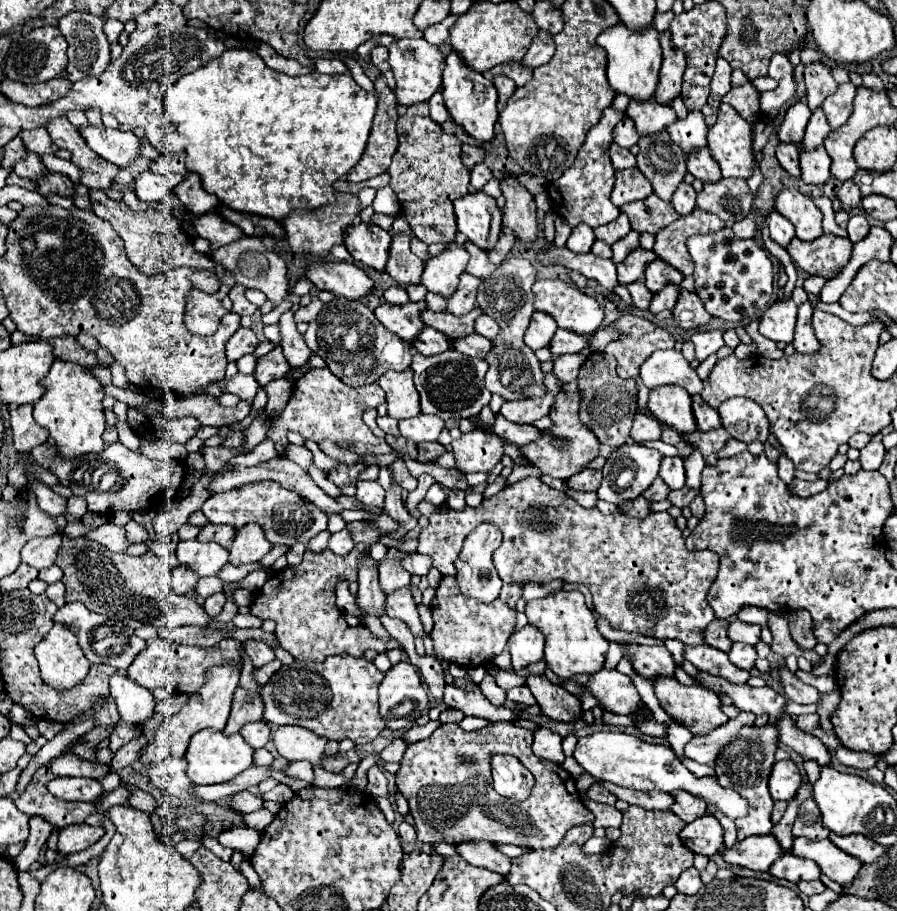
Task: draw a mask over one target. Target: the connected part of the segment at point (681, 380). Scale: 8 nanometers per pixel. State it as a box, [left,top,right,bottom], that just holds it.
[640,350,702,394]

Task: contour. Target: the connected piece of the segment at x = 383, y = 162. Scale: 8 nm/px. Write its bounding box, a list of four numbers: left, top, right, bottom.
[346,76,398,182]

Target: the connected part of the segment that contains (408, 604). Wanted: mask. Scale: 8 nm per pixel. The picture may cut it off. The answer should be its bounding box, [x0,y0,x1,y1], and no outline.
[384,586,424,638]

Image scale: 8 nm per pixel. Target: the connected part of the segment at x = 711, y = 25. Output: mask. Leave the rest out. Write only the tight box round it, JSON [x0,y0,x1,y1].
[670,2,726,110]

